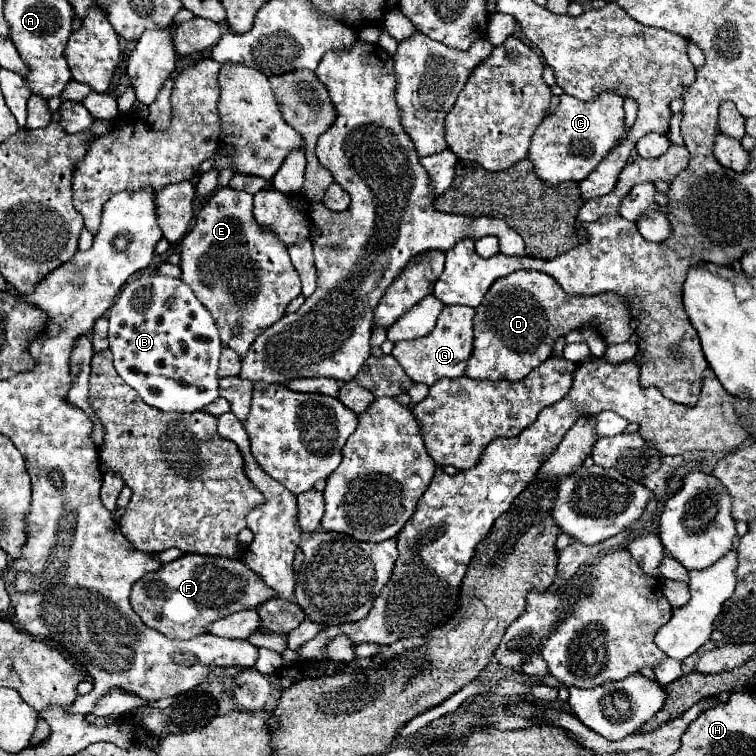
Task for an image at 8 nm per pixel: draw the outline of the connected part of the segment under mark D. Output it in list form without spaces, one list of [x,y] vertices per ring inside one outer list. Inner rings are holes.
[[[520,270],[508,274],[506,278],[500,278],[490,286],[482,304],[476,308],[474,352],[468,360],[464,374],[468,378],[478,378],[478,380],[510,380],[510,382],[522,380],[536,366],[540,366],[546,358],[552,356],[552,346],[558,338],[564,338],[572,330],[584,330],[584,328],[598,330],[608,346],[618,342],[628,342],[632,336],[632,326],[628,320],[628,310],[624,308],[624,300],[616,298],[616,294],[612,292],[600,296],[568,296],[552,276],[536,270]]]

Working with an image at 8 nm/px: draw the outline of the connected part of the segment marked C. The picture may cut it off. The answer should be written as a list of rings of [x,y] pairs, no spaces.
[[[610,90],[600,92],[600,96],[588,102],[562,94],[558,108],[542,120],[530,142],[528,160],[532,162],[536,176],[544,184],[562,184],[568,180],[582,182],[588,178],[588,174],[602,162],[602,158],[626,132],[622,104],[624,96]]]

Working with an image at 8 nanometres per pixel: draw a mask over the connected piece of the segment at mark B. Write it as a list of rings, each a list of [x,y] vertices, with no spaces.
[[[142,274],[136,280],[130,280],[112,308],[108,310],[108,340],[114,354],[114,368],[120,378],[132,386],[140,398],[164,412],[198,412],[204,410],[210,402],[218,398],[218,360],[222,342],[218,338],[218,328],[204,308],[204,304],[194,296],[192,288],[180,278],[160,276],[160,274]]]

